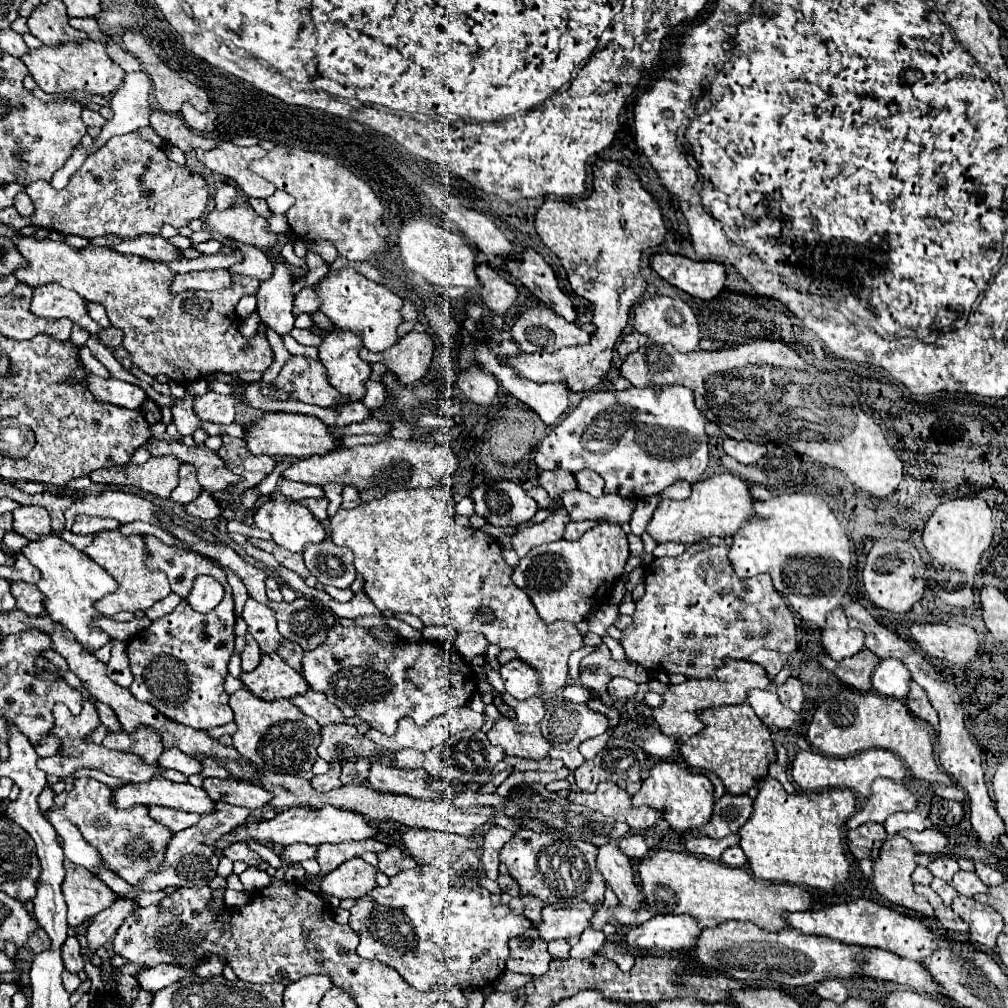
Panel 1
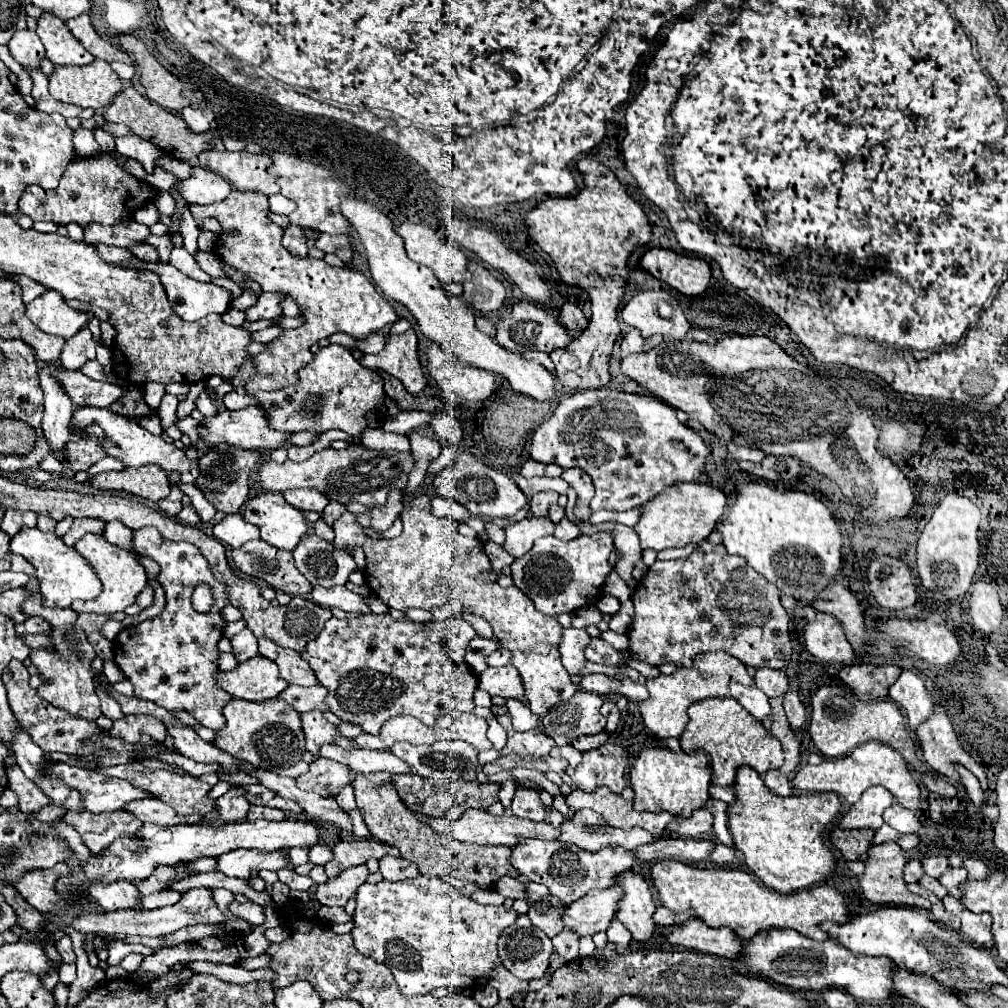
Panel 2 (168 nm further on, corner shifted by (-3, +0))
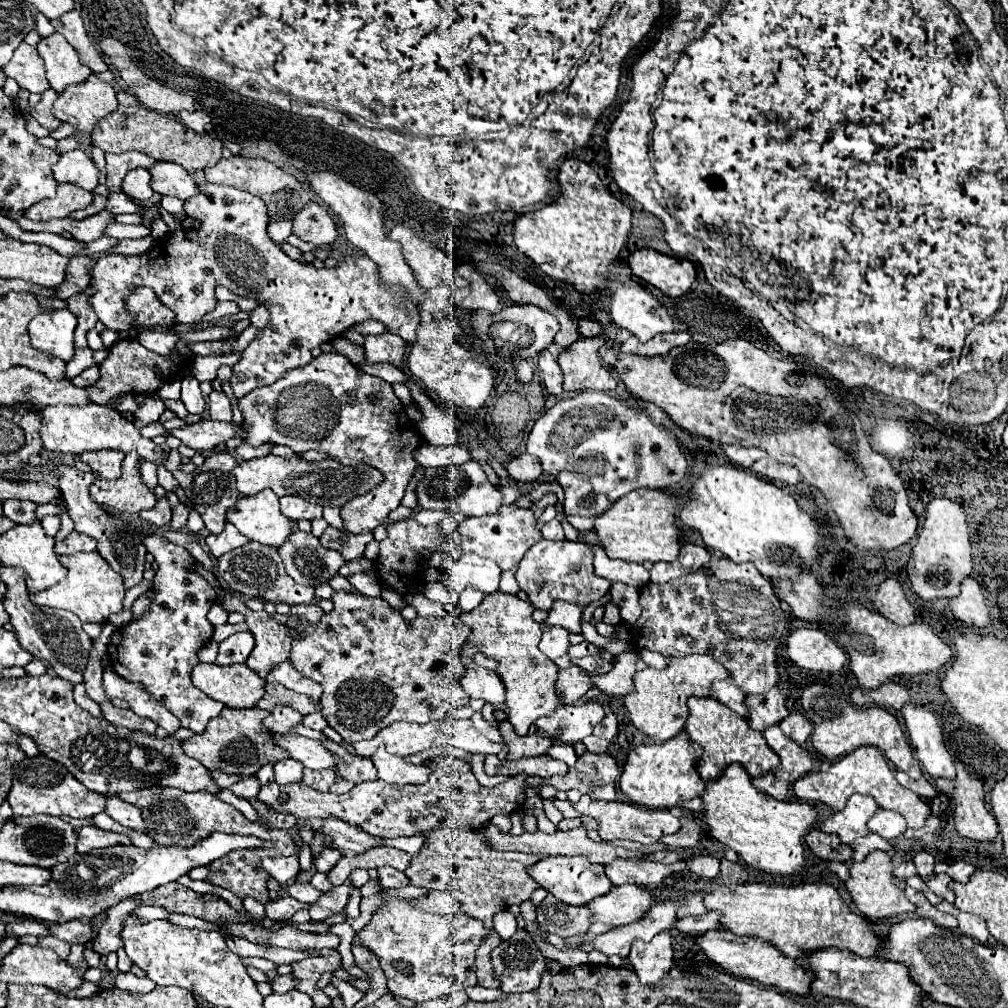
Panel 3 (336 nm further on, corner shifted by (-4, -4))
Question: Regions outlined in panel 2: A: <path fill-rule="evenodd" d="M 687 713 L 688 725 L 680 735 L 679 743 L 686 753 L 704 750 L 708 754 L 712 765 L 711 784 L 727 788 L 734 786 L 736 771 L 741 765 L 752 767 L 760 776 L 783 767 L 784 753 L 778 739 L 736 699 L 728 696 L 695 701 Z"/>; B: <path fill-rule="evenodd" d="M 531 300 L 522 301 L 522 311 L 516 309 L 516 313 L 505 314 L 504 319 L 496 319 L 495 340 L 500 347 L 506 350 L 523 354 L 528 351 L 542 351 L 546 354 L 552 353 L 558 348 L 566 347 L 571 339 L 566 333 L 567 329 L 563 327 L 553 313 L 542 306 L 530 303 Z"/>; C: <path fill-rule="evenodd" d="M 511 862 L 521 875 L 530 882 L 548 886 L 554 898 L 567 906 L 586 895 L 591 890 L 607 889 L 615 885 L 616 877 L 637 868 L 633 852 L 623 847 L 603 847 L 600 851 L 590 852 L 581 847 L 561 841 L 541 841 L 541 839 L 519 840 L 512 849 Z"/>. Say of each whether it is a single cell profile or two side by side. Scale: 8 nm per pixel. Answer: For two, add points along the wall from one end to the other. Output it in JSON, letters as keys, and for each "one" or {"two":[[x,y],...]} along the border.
{"A":"one","B":"one","C":"one"}

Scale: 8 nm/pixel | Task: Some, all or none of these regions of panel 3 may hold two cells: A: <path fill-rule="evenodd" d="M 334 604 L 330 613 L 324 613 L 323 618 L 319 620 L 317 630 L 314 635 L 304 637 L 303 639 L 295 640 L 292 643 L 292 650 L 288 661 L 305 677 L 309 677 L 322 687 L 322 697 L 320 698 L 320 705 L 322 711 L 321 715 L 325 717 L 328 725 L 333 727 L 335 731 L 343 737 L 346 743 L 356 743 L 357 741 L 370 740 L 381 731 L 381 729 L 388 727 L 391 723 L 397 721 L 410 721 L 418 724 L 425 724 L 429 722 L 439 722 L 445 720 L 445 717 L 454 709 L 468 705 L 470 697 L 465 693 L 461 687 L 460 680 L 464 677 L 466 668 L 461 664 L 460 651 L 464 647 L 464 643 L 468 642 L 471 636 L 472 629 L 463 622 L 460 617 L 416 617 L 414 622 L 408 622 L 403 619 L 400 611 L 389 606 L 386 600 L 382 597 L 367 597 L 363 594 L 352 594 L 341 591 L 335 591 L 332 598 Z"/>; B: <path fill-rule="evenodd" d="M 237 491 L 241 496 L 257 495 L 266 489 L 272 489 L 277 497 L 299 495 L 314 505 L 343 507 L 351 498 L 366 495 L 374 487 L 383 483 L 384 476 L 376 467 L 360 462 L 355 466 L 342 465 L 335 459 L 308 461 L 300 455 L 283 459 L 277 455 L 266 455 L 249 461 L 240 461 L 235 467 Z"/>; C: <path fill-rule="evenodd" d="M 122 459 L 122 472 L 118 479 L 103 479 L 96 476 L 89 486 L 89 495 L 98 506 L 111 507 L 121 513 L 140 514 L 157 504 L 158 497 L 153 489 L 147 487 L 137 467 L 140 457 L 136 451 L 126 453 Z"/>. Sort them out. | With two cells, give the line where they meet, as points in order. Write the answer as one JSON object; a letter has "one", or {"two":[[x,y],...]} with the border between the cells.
{"A":"one","B":"one","C":"one"}

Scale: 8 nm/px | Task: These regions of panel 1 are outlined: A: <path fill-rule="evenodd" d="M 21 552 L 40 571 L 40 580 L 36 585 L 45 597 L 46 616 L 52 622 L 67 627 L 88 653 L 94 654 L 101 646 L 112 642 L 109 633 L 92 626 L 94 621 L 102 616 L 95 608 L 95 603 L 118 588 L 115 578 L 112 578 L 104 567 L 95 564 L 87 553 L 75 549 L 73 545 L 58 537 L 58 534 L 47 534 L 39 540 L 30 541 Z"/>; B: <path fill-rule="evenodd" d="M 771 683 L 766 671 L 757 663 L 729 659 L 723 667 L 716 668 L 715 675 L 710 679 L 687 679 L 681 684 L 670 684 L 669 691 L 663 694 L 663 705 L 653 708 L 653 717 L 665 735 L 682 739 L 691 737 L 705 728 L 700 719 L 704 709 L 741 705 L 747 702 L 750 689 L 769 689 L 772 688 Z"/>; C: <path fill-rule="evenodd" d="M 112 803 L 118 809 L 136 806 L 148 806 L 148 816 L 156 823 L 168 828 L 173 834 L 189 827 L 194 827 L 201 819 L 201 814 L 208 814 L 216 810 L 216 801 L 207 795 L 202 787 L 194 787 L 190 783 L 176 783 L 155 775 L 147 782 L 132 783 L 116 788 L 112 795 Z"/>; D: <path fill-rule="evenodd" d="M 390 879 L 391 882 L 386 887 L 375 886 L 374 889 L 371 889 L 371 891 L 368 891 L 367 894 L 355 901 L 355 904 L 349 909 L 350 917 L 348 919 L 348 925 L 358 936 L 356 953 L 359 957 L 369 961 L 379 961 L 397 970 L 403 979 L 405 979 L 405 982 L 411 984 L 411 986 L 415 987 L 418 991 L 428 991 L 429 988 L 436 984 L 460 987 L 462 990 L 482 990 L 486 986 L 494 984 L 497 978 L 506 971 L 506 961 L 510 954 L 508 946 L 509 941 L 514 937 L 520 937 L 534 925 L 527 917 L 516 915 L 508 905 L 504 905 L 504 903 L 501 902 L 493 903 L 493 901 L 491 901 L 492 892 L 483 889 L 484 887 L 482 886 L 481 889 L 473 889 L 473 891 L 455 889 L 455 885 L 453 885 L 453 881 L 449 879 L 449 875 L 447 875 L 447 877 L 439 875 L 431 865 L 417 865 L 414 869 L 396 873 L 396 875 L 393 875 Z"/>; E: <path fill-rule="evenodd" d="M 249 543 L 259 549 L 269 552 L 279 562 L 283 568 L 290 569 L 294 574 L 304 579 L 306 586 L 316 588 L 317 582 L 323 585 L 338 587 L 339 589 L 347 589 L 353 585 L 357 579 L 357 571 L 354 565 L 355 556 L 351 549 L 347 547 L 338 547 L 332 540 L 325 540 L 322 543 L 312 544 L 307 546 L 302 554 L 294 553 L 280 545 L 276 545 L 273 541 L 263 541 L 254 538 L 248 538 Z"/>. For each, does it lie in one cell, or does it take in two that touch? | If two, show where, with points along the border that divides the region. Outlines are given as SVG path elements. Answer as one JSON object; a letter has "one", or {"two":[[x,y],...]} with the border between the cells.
{"A":"one","B":"one","C":{"two":[[148,806],[158,804],[200,814]]},"D":"one","E":{"two":[[302,554],[301,556],[306,568],[318,581]]}}

